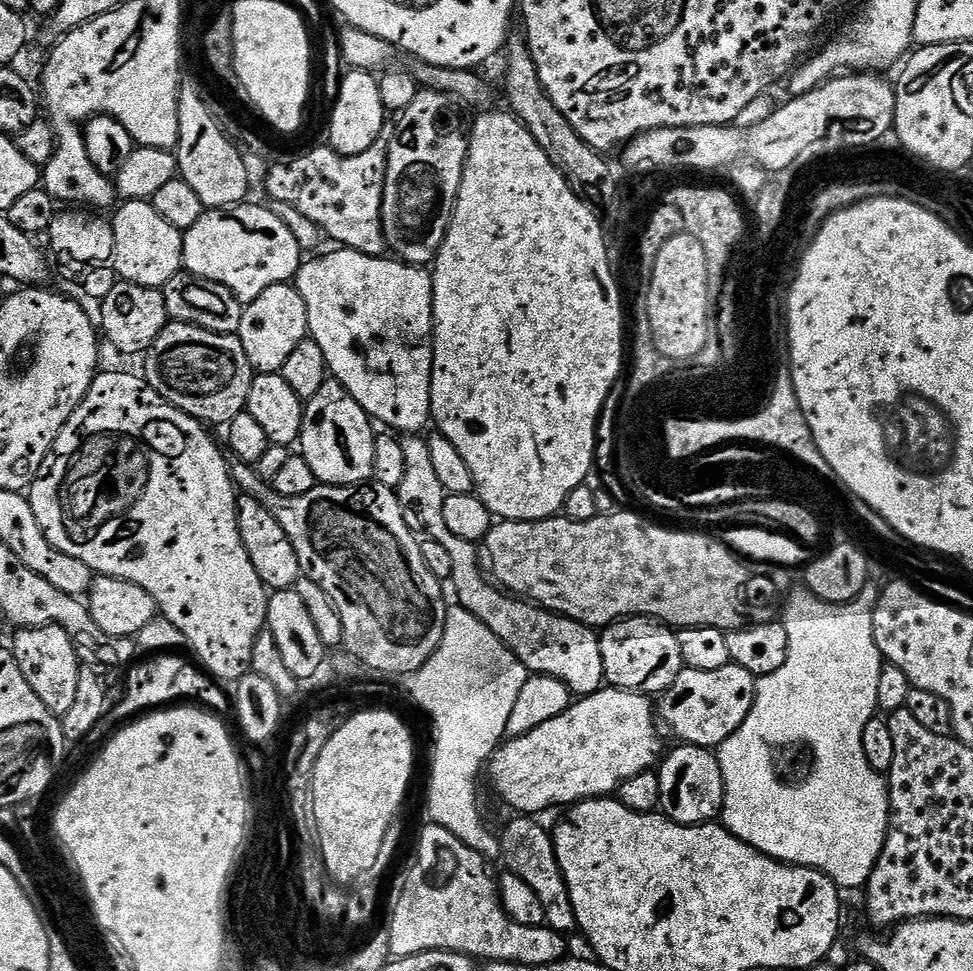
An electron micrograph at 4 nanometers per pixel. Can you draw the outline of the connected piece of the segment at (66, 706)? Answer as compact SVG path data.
M59 624L38 626L37 628L21 628L15 633L10 650L18 662L18 670L22 670L26 682L30 682L30 690L42 698L42 706L50 710L57 718L62 718L78 702L78 678L82 661L76 652L76 644L70 634Z

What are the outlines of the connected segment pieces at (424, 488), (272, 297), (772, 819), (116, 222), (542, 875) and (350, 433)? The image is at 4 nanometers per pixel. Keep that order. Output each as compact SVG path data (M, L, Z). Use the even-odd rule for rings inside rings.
M408 434L400 440L400 445L406 458L406 474L400 483L398 495L406 526L410 526L410 530L417 534L425 532L423 535L427 539L438 542L446 549L452 575L450 588L456 591L455 603L482 621L527 666L529 673L558 678L558 682L566 685L576 698L589 696L605 687L597 629L579 624L577 620L558 616L527 599L505 594L491 579L486 578L477 545L466 542L466 538L450 534L446 527L442 515L442 502L446 493L436 477L427 439L420 434Z
M291 283L262 290L262 294L245 307L238 338L242 342L242 350L246 350L246 358L257 373L279 373L286 358L290 358L290 353L298 347L298 342L309 339L306 302L302 302L302 294Z
M869 582L864 585L859 596L851 604L827 604L807 590L796 592L788 600L788 613L783 613L782 622L786 626L786 638L790 638L788 657L782 666L782 670L774 670L774 674L762 676L756 682L756 697L750 714L746 714L746 722L726 738L718 749L720 765L722 766L722 782L724 783L724 810L722 813L723 827L762 854L766 854L775 860L781 860L783 864L796 864L799 868L813 868L819 872L825 872L827 876L841 890L847 888L863 889L867 885L870 874L878 862L878 858L884 849L884 843L888 837L888 782L881 773L876 772L866 762L866 753L862 750L862 730L866 730L866 722L870 722L873 716L877 715L878 702L878 680L879 675L885 666L885 661L880 655L878 646L874 642L874 630L872 629L872 611L876 609L876 598L878 588L875 583ZM793 736L795 740L808 740L816 748L816 756L820 764L816 764L816 776L804 784L804 788L780 788L780 784L774 782L772 776L772 763L768 761L768 739Z
M124 200L121 205L116 217L110 220L114 236L113 266L117 277L125 284L163 289L164 284L184 268L184 232L170 226L170 222L166 222L147 200Z
M530 816L515 817L503 831L500 837L501 863L505 864L505 871L522 879L530 886L530 890L538 897L542 905L545 925L563 936L577 931L577 916L573 912L570 902L569 888L564 881L561 867L557 864L556 847L553 845L549 829L545 829Z
M330 378L322 386L322 390L318 390L318 394L314 394L314 398L304 405L304 421L298 441L299 455L306 458L310 470L314 470L314 478L320 484L339 484L341 486L367 484L373 479L374 442L377 437L377 433L372 432L372 427L374 424L368 412L362 410L362 406L358 406L354 397L337 380Z

